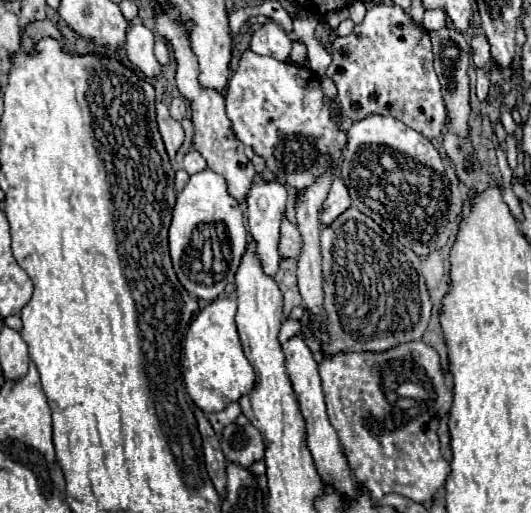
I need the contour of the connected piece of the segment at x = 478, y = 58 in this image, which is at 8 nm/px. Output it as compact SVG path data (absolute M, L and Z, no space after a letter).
M482 32L476 34L476 36L472 38L470 46L472 46L472 60L474 60L474 66L476 66L476 68L488 66L488 62L490 62L490 44L488 44L486 36L484 36Z

